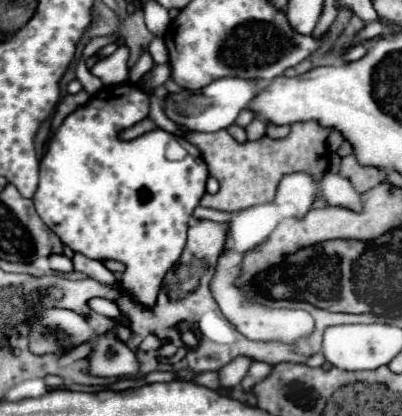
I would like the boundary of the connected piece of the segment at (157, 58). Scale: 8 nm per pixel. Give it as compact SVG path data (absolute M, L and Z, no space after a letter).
M156 37L148 47L149 53L152 55L154 66L169 61L168 51L163 39Z

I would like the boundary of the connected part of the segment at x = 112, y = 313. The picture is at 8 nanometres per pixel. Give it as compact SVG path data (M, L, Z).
M90 298L88 300L88 308L92 312L96 312L96 314L100 314L100 316L112 320L112 322L116 322L116 324L124 324L124 316L122 316L120 308L116 306L116 302L112 302L108 298Z

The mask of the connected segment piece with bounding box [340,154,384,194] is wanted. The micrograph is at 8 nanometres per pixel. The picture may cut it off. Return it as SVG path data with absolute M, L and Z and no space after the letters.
M350 154L346 158L342 158L342 166L340 166L340 174L344 178L348 178L352 182L352 186L362 194L370 188L374 188L378 182L384 180L382 172L374 166L360 166L356 156Z

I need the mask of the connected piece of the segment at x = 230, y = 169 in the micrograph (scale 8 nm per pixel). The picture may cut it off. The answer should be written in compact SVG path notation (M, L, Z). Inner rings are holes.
M314 120L308 122L296 122L292 124L292 132L282 140L272 140L268 136L256 140L238 144L226 130L202 134L202 132L188 132L188 140L194 142L210 170L210 176L214 176L220 182L218 194L206 194L202 198L202 206L216 208L216 210L242 210L256 204L272 202L276 194L276 186L284 174L292 172L310 172L314 176L322 176L324 166L324 150L326 150L326 138L332 132L332 128L324 128Z

